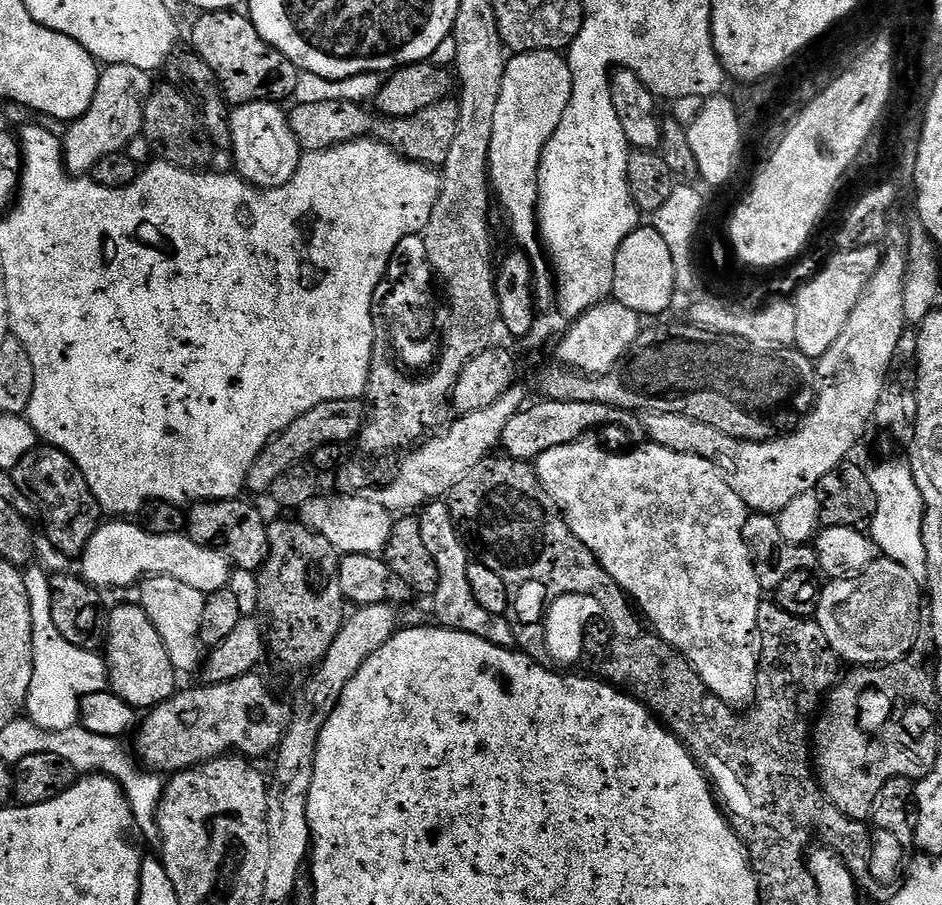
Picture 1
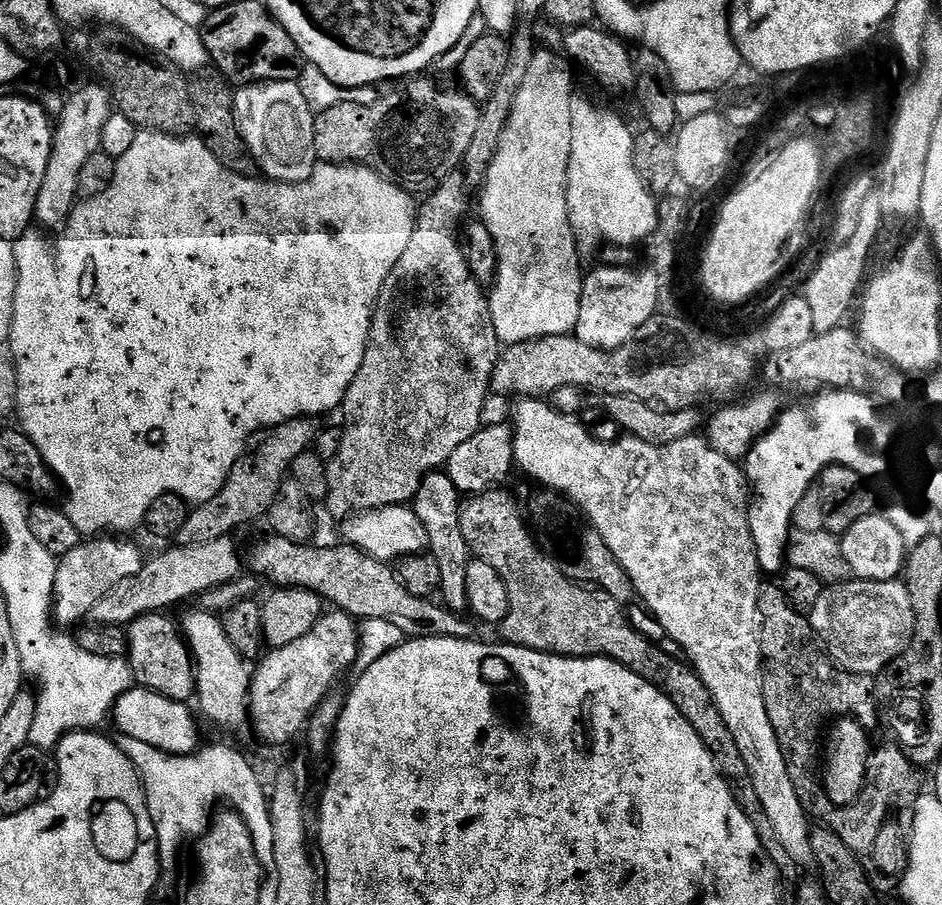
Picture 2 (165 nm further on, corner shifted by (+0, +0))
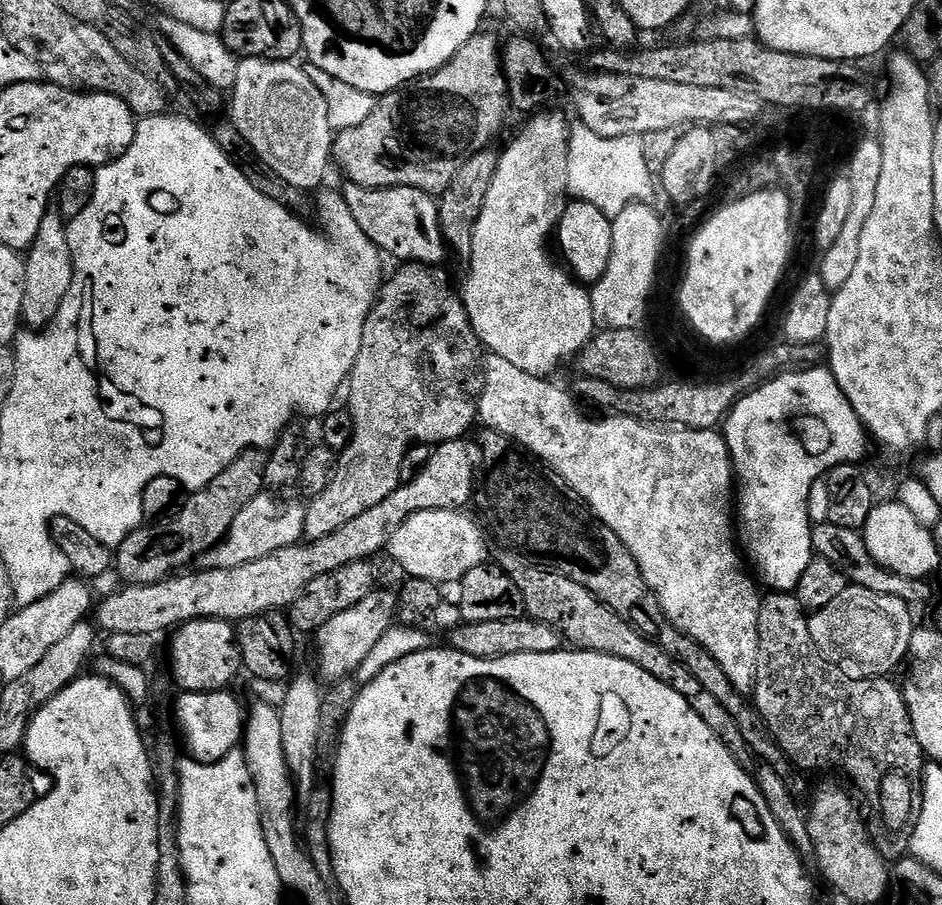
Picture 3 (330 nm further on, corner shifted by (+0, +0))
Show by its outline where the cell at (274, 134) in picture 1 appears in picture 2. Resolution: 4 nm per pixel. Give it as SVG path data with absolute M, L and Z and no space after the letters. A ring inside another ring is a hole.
M271 80L265 84L246 84L235 93L236 124L240 127L240 137L246 142L250 154L256 160L256 167L267 179L282 184L297 184L317 175L314 130L317 113L307 105L306 97L296 80Z

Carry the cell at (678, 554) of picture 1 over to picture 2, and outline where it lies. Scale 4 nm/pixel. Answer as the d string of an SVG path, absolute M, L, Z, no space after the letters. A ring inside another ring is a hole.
M520 398L515 401L516 413L513 414L511 423L514 425L515 442L514 452L516 464L524 472L529 472L536 480L541 480L543 487L555 490L562 496L567 496L581 512L584 513L587 523L602 534L606 546L614 554L614 558L626 570L630 582L636 587L636 596L648 603L650 611L656 615L658 623L664 627L664 632L685 652L687 663L691 665L697 676L704 684L706 690L710 690L712 703L718 706L718 714L722 714L722 722L726 722L726 730L730 730L730 738L734 738L734 746L738 746L738 754L742 754L742 762L748 771L748 781L754 786L754 794L758 794L760 808L770 818L770 826L782 842L786 854L797 866L811 865L813 856L811 852L811 834L813 825L802 802L798 798L798 790L794 790L794 782L790 778L790 770L786 766L786 758L782 754L782 746L778 746L778 734L770 722L770 714L766 714L766 698L764 697L764 616L760 613L760 589L762 587L762 573L760 563L756 557L754 538L748 521L748 506L750 503L750 488L746 483L745 473L741 465L735 460L726 458L726 454L718 454L707 439L699 435L687 436L673 444L651 444L642 442L636 436L625 435L624 440L616 440L613 444L607 444L604 440L595 440L582 425L579 419L571 416L563 416L551 403L540 398Z

